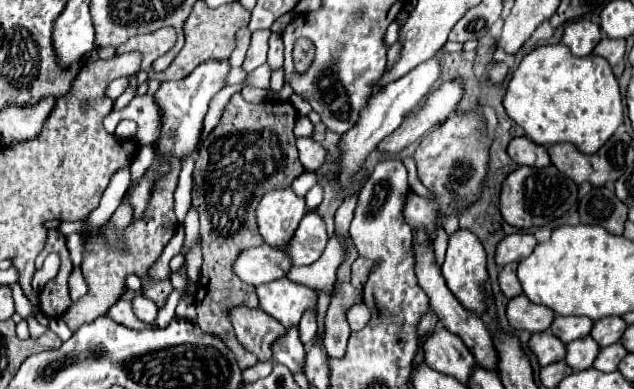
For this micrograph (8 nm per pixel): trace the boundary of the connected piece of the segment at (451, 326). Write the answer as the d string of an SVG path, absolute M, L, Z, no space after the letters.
M415 228L413 230L415 238L413 238L413 248L415 248L415 274L417 274L417 280L419 280L419 286L423 286L425 294L429 296L429 304L431 304L431 310L437 314L439 322L453 334L457 334L465 346L471 350L471 354L475 356L477 364L483 364L483 368L491 368L495 370L497 366L497 352L493 348L493 340L491 340L491 334L487 332L487 326L485 322L471 310L463 308L461 302L453 296L453 292L447 288L445 284L445 278L441 274L441 266L437 264L435 260L435 250L433 250L433 242L431 242L431 236L427 234L425 228Z

